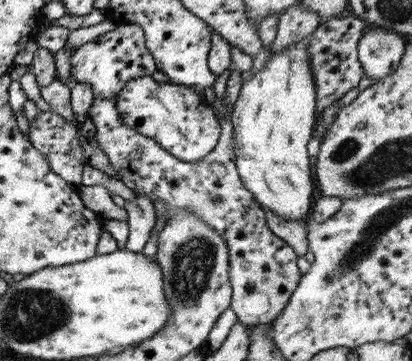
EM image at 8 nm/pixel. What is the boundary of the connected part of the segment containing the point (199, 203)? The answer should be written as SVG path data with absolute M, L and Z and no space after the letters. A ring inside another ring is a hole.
M232 63L211 85L215 98L208 106L216 115L220 128L219 139L212 153L196 163L184 163L176 159L176 156L164 151L153 139L126 126L117 113L114 96L110 99L94 99L86 115L95 125L94 138L99 149L129 190L138 196L148 196L152 203L163 199L166 202L166 222L176 209L184 209L200 218L201 222L212 226L224 240L228 250L231 287L229 308L236 314L239 323L251 326L267 324L278 317L299 283L301 274L296 266L297 255L283 239L276 237L267 228L263 209L243 186L238 175L233 154L232 126L229 122L232 105L223 105L230 67L234 67Z

